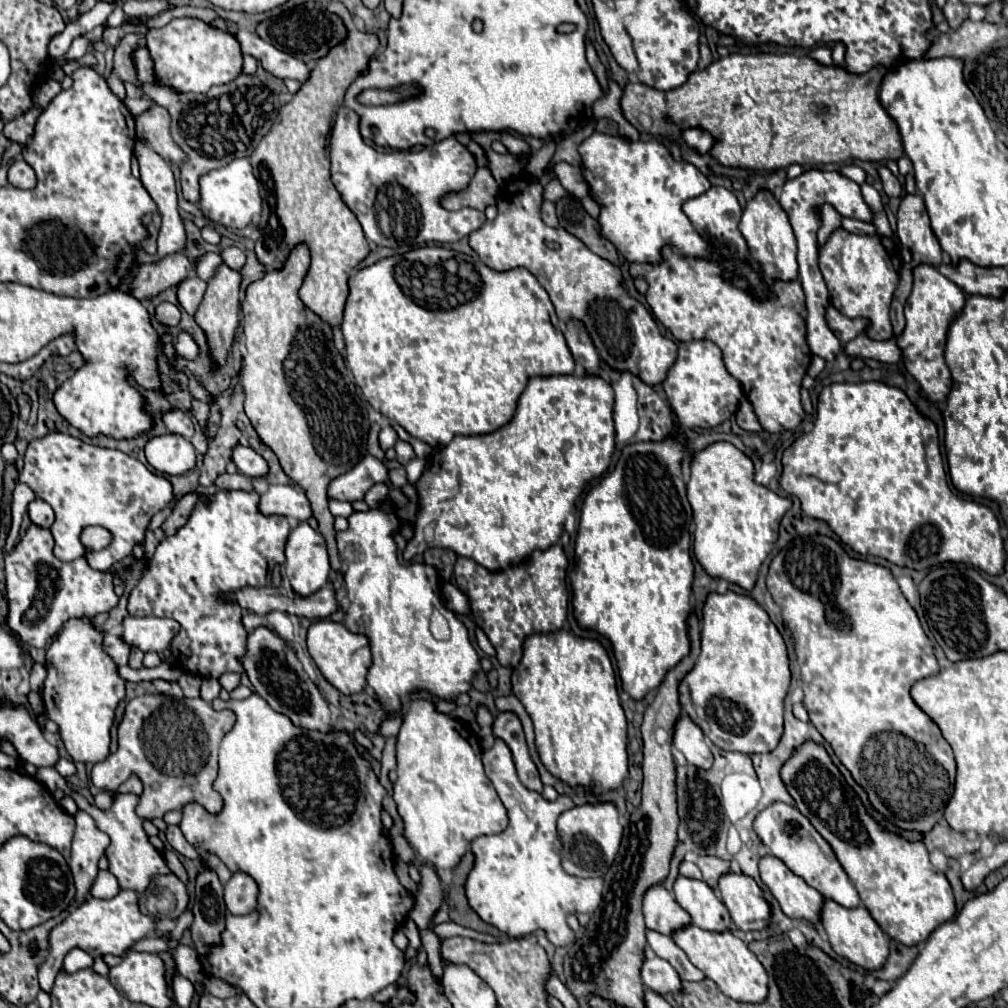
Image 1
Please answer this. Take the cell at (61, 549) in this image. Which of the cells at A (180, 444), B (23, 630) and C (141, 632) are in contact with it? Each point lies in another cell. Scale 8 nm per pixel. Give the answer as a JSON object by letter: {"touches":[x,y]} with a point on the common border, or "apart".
{"A":{"touches":[158,471]},"B":{"touches":[74,559]},"C":"apart"}

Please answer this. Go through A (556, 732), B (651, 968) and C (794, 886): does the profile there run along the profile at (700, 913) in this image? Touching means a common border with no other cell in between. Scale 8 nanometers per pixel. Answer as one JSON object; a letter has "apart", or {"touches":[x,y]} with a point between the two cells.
{"A":"apart","B":"apart","C":"apart"}

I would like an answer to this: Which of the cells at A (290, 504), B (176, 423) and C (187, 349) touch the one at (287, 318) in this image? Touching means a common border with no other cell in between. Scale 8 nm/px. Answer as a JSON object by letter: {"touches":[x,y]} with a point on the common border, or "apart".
{"A":{"touches":[307,498]},"B":"apart","C":"apart"}

